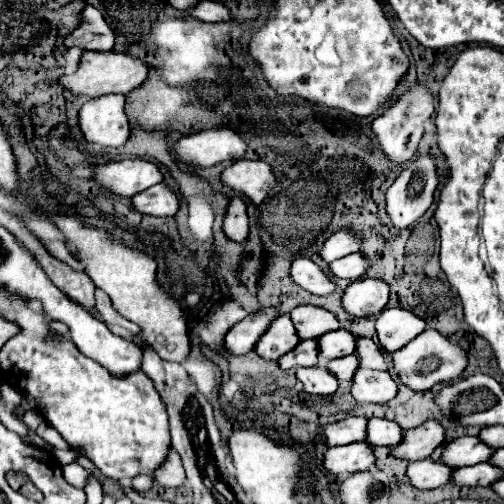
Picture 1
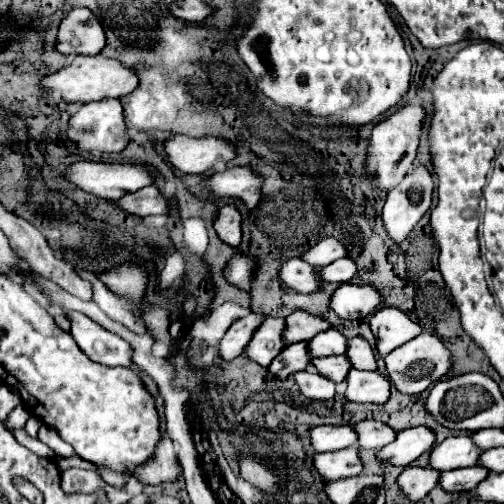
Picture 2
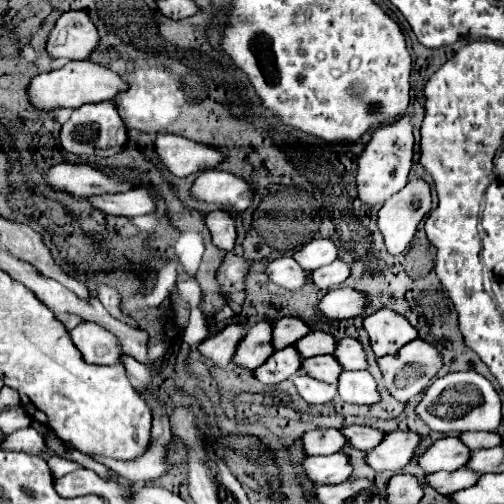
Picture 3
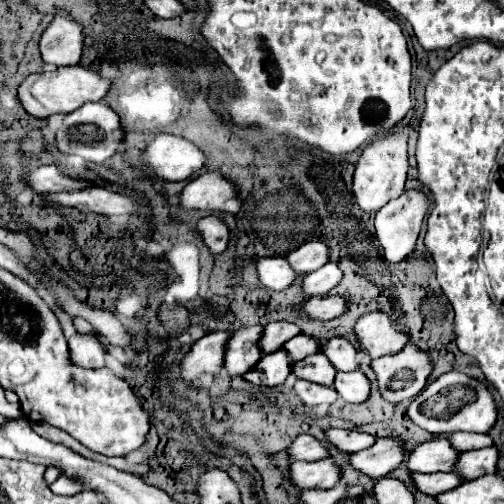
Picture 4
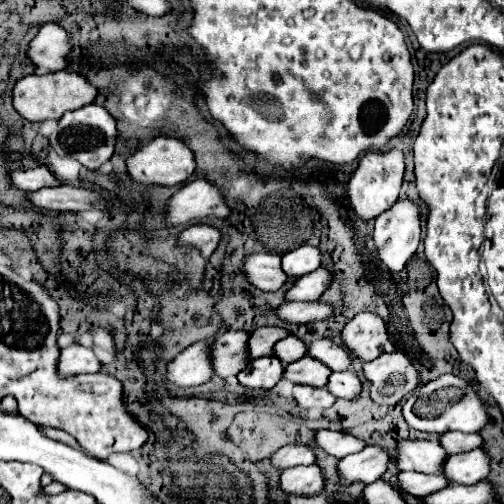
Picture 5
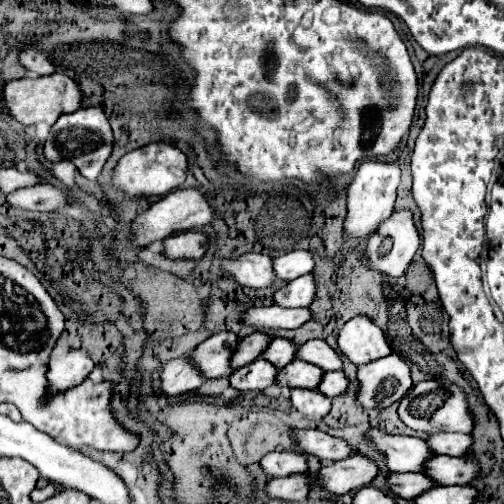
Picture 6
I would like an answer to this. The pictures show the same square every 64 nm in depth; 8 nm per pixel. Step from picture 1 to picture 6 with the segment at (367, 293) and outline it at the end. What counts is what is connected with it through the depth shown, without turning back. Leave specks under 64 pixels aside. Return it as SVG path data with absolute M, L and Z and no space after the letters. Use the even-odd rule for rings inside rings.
M278 304L268 306L268 308L250 308L244 314L244 324L254 326L256 330L262 328L300 328L312 318L310 308L280 308Z

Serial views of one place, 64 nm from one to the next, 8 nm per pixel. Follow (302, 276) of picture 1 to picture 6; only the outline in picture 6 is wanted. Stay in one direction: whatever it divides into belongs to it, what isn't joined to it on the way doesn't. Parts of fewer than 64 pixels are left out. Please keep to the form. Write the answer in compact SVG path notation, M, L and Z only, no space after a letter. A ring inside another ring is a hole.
M244 254L238 260L224 260L222 268L240 284L248 288L272 288L278 280L272 272L272 258L268 254Z

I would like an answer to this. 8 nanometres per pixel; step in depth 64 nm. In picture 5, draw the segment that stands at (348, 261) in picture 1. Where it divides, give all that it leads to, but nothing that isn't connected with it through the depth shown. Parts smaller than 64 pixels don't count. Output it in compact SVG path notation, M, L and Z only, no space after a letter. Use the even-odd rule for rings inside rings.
M320 266L318 270L300 276L286 292L286 300L318 300L332 284L332 270Z

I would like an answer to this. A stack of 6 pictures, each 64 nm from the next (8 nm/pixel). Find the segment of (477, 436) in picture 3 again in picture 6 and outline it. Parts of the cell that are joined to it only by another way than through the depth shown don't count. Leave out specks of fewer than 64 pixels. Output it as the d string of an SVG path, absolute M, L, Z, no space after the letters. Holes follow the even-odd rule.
M440 432L432 434L428 438L428 444L436 454L448 454L448 456L464 456L468 448L472 448L472 436L470 434L452 434L452 432Z

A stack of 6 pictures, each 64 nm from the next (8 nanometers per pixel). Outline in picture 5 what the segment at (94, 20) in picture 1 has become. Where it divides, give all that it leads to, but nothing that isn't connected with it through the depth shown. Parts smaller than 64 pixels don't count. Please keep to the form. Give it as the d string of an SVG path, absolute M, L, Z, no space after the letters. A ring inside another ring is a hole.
M48 22L30 42L28 58L36 64L36 68L48 72L64 70L70 64L70 54L72 54L70 38L72 34L64 26L56 22Z

